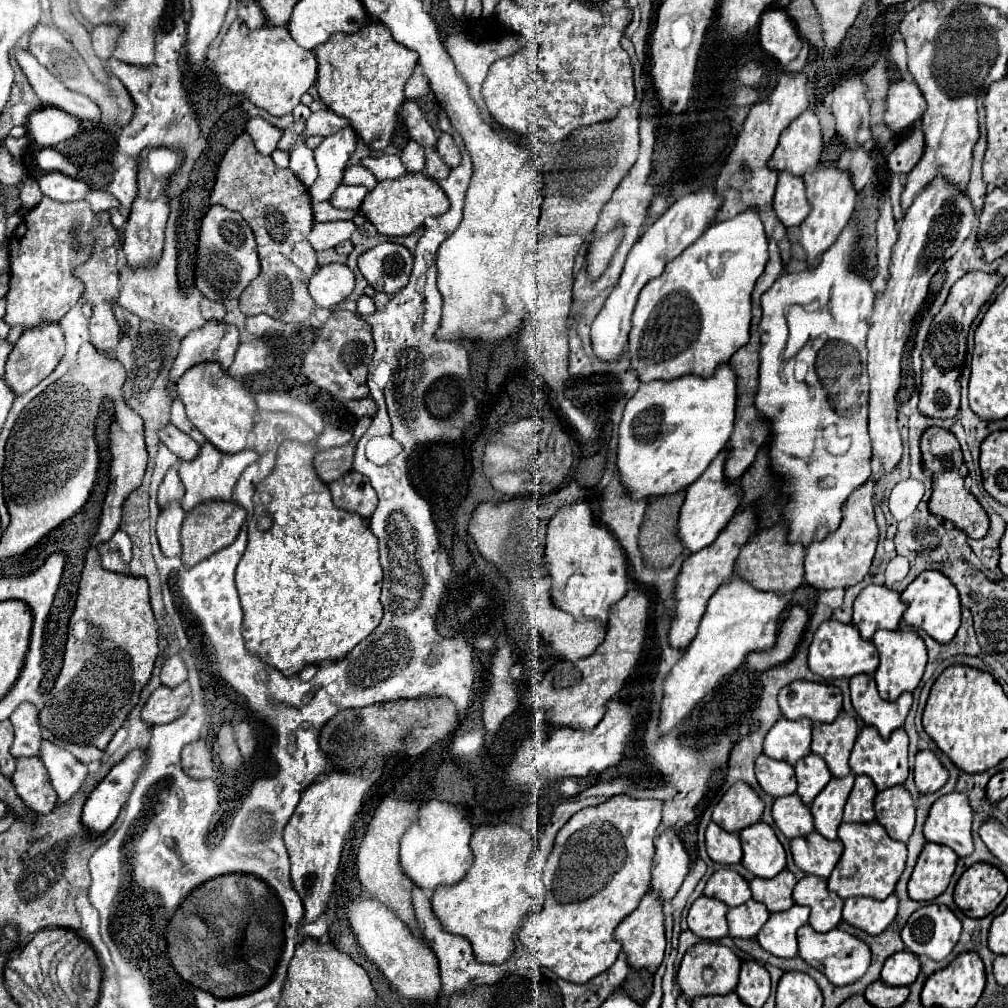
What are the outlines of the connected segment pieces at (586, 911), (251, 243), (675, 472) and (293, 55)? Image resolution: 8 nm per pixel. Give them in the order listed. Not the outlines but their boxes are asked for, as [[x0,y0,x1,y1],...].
[[519,796,661,984],[195,206,261,300],[617,364,737,500],[211,20,317,116]]

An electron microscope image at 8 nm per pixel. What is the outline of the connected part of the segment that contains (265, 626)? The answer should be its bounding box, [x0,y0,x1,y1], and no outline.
[235,440,383,678]

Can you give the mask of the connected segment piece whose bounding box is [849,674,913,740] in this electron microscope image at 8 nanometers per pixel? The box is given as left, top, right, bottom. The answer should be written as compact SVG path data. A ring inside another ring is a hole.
M857 674L849 680L851 684L851 702L857 714L863 718L865 724L875 726L883 740L889 738L889 734L903 726L905 716L911 708L913 696L901 694L895 702L887 702L879 696L873 674Z

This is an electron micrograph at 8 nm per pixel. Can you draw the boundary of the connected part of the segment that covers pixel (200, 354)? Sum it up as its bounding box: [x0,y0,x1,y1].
[169,322,239,400]

